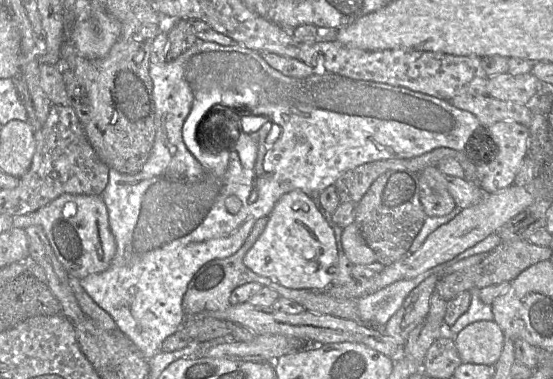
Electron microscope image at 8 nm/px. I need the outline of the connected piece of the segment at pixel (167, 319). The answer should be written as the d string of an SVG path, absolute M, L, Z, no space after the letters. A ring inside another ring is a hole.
M197 39L195 44L190 47L187 51L185 51L183 54L181 54L179 57L177 57L174 60L171 61L165 61L161 64L150 64L149 67L149 74L150 78L152 80L152 85L153 85L153 100L155 102L155 125L156 125L156 137L155 137L155 142L153 145L152 152L150 154L149 159L143 166L143 168L135 173L135 174L123 174L118 172L115 169L109 168L109 181L108 184L102 194L102 198L106 204L107 210L108 210L108 215L109 215L109 225L110 229L115 237L116 241L116 253L115 256L109 266L109 268L101 273L97 274L90 274L87 277L83 278L80 280L81 286L86 290L88 295L94 300L94 302L102 308L104 311L106 311L115 321L117 327L119 330L134 344L134 346L139 350L139 352L142 354L142 356L145 359L152 358L154 355L156 355L160 350L161 350L161 345L163 341L173 333L175 333L177 330L179 330L182 327L182 324L185 320L185 311L183 309L183 297L184 294L187 290L188 284L192 276L195 274L195 272L204 264L211 260L215 259L223 259L227 258L233 254L235 254L244 244L245 240L249 236L249 234L252 231L253 226L257 222L258 219L263 218L263 217L268 217L270 213L272 212L274 206L276 205L277 201L286 193L291 192L293 190L302 190L304 193L310 195L314 200L317 199L317 194L326 189L329 186L332 186L335 184L337 179L345 172L352 170L362 164L368 163L368 162L373 162L377 160L387 160L387 159L406 159L406 158L414 158L420 155L423 155L427 152L430 152L436 148L450 148L453 150L457 151L464 151L466 148L466 145L471 138L471 136L478 131L480 128L483 126L481 125L479 119L471 112L459 109L452 104L449 103L447 100L439 99L434 96L424 94L421 92L416 92L413 90L410 90L405 87L401 86L393 86L390 84L386 83L379 83L379 82L373 82L373 81L364 81L364 80L355 80L352 78L348 78L345 76L341 76L338 74L334 73L329 73L326 72L324 74L317 74L314 73L306 78L294 78L294 77L289 77L281 72L277 71L276 69L272 68L261 56L260 52L249 49L239 43L234 43L229 46L223 46L220 44L217 44L215 42L210 42L210 41L202 41ZM234 116L237 116L237 131L238 131L238 138L236 141L231 142L230 144L226 143L224 140L224 137L226 136L225 128L227 126L227 122L235 119ZM246 116L256 116L256 117L267 117L269 118L270 121L272 121L274 124L269 123L266 121L260 129L254 133L246 133L243 131L243 125L244 122L249 122L249 118ZM199 143L201 146L206 146L204 150L209 150L209 153L204 153L199 151L199 147L195 144Z

